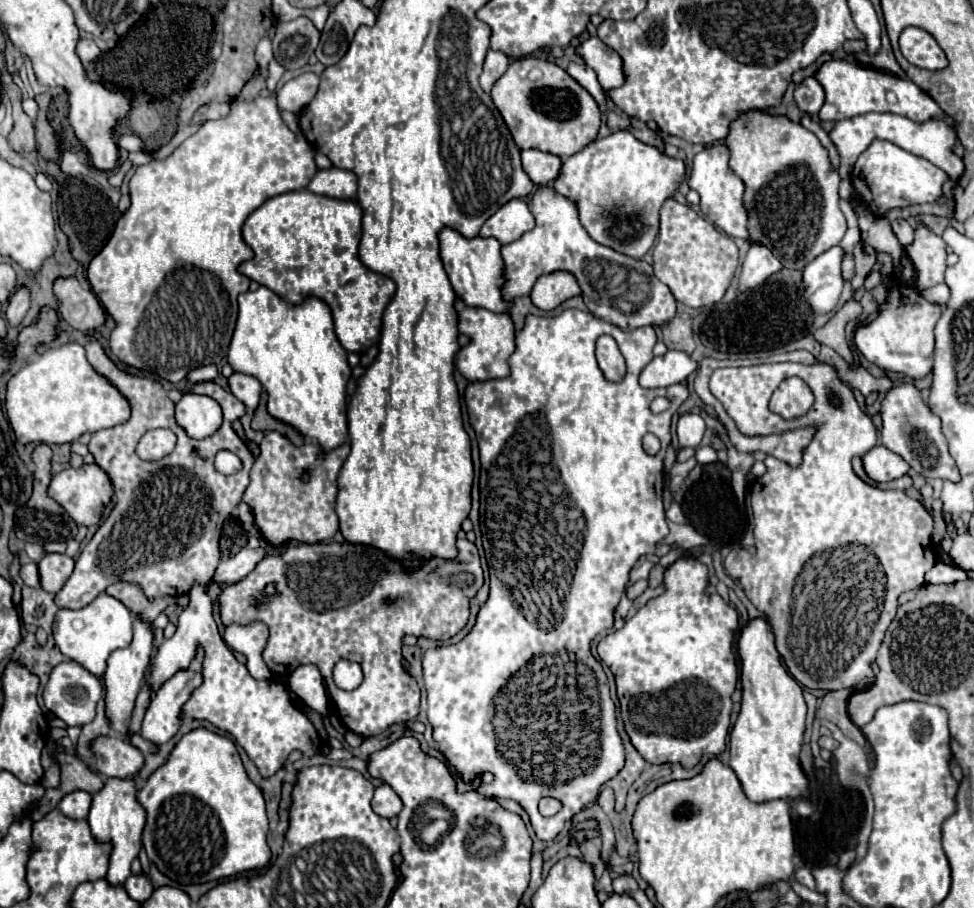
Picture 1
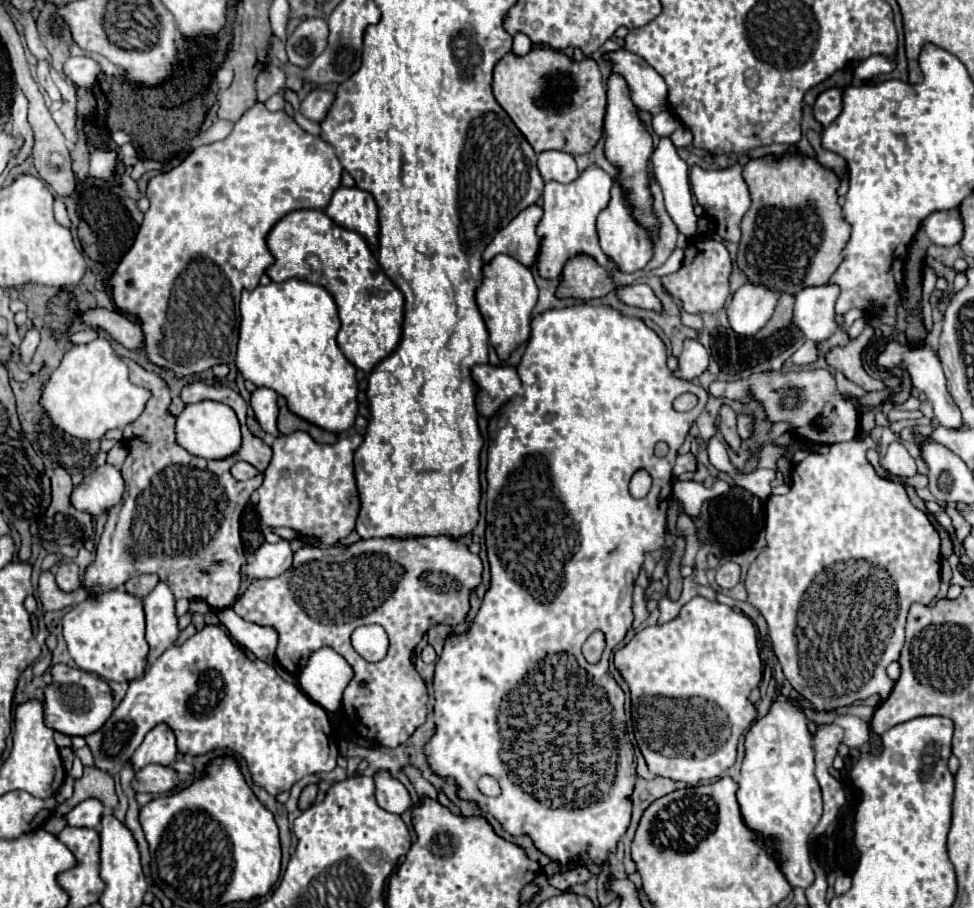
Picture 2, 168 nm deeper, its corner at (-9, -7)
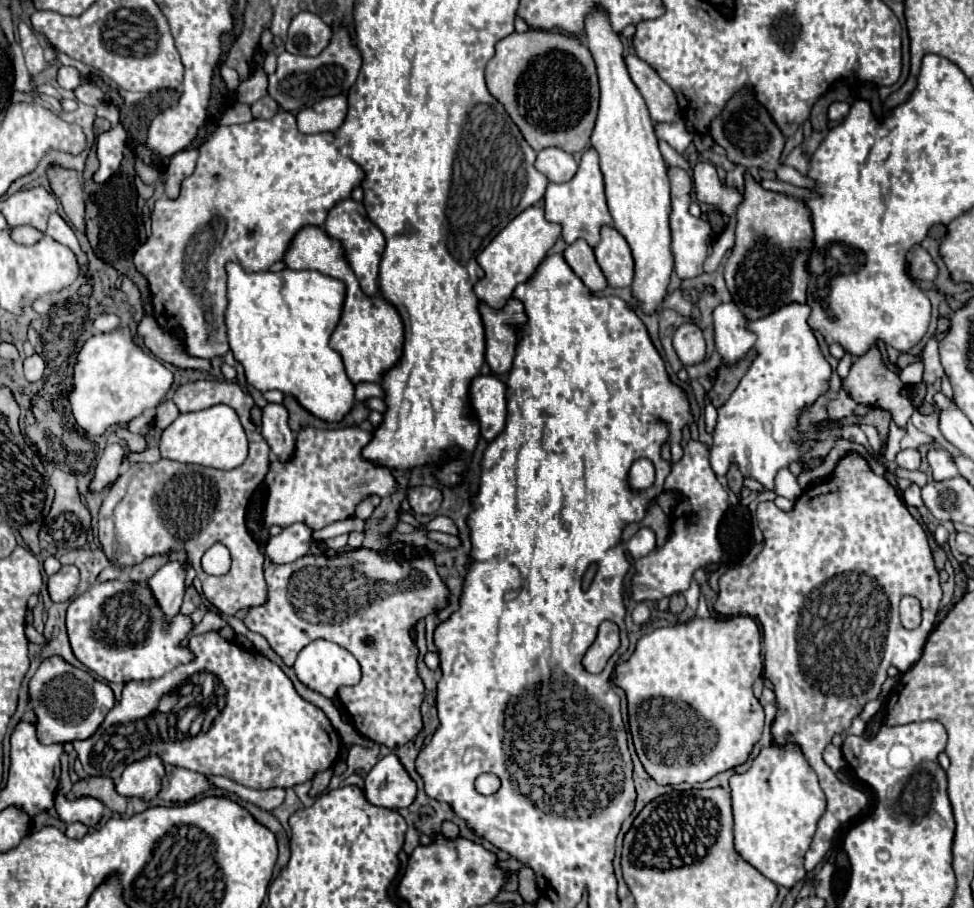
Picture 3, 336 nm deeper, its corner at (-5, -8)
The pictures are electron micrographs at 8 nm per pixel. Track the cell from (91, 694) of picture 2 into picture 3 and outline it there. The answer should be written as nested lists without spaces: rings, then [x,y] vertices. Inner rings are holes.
[[[49,657],[41,663],[29,683],[29,695],[37,715],[37,737],[45,745],[87,739],[97,731],[107,711],[115,705],[113,691],[107,683],[93,679],[87,671],[81,671],[57,657]]]

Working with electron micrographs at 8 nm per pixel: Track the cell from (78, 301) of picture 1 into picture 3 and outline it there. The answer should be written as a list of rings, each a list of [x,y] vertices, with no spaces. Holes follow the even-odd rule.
[[[145,315],[139,321],[137,335],[143,339],[143,345],[165,363],[171,363],[175,367],[185,367],[185,369],[199,369],[199,371],[209,369],[207,359],[185,355],[183,345],[177,339],[173,339],[167,331],[163,331],[151,315]]]

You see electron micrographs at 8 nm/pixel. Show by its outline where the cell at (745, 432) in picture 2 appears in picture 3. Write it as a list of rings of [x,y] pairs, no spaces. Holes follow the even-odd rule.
[[[789,303],[749,323],[749,329],[757,333],[757,359],[753,359],[729,401],[719,409],[711,449],[711,467],[717,475],[725,475],[729,463],[735,461],[745,477],[753,477],[765,489],[773,489],[775,473],[809,449],[809,441],[797,447],[801,435],[795,431],[795,419],[805,405],[827,391],[831,375],[831,367],[807,323],[809,315],[811,307],[807,303]]]

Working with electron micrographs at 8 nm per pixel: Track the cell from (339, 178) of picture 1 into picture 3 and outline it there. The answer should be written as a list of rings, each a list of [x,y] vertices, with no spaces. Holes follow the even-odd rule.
[[[343,199],[339,201],[327,215],[327,221],[325,221],[325,231],[335,237],[335,239],[341,239],[343,247],[345,247],[345,257],[349,259],[349,265],[351,269],[355,271],[359,283],[361,283],[361,289],[367,293],[367,295],[375,295],[379,293],[379,287],[377,287],[377,273],[379,273],[379,261],[381,261],[381,255],[383,255],[383,249],[385,249],[385,237],[383,233],[379,231],[379,227],[375,223],[371,223],[371,219],[367,217],[367,211],[363,207],[363,203],[357,203],[353,199]]]

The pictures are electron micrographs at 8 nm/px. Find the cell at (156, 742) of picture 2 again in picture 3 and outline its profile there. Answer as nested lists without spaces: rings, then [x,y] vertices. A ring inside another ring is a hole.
[[[147,755],[125,767],[121,779],[117,781],[117,793],[125,797],[153,799],[161,787],[165,775],[165,765],[157,755]]]

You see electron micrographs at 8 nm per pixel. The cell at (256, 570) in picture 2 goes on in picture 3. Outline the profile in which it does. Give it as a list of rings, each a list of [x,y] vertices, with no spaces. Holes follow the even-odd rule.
[[[303,523],[285,527],[277,537],[271,537],[265,547],[265,555],[271,563],[283,565],[303,557],[311,545],[311,529]]]

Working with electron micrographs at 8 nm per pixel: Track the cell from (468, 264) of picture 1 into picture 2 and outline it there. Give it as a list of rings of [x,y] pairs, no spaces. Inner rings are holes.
[[[499,254],[489,264],[483,266],[483,284],[477,290],[477,306],[489,330],[489,342],[495,348],[499,360],[507,360],[513,350],[527,342],[531,332],[531,312],[537,304],[537,284],[527,266],[511,256]]]

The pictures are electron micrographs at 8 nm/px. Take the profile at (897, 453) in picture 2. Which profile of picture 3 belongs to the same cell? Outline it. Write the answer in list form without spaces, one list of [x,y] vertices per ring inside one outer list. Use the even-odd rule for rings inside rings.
[[[905,449],[905,451],[899,451],[897,457],[895,457],[895,463],[903,469],[919,469],[919,463],[921,463],[921,457],[917,453],[917,449]]]

